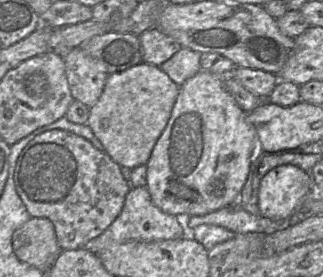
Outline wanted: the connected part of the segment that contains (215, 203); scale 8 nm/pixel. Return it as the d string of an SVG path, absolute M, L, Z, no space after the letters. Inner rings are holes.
M200 70L179 88L170 118L156 141L146 163L147 189L152 202L170 215L200 216L237 202L246 182L251 153L259 142L254 126L224 87L224 80L232 75L214 74Z

